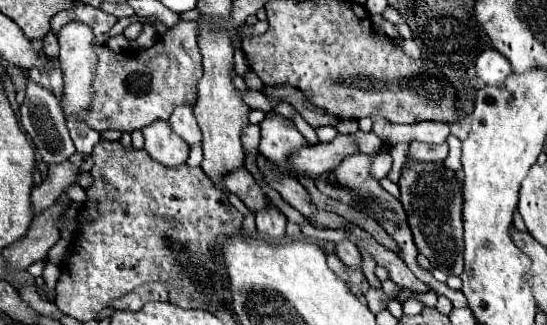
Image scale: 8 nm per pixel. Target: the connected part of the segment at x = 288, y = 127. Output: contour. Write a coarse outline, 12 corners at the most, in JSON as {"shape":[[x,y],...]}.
{"shape":[[267,112],[259,152],[283,170],[293,146],[307,144],[295,124]]}

